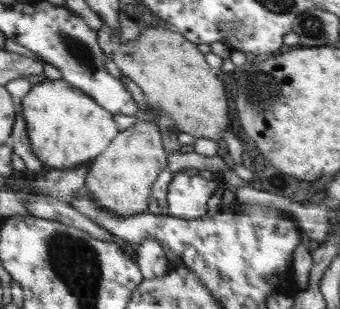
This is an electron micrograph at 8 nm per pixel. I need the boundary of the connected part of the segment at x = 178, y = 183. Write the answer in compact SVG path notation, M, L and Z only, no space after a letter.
M184 171L177 172L167 189L168 214L179 219L205 216L207 201L216 190L212 179L201 181L199 174L189 176Z

